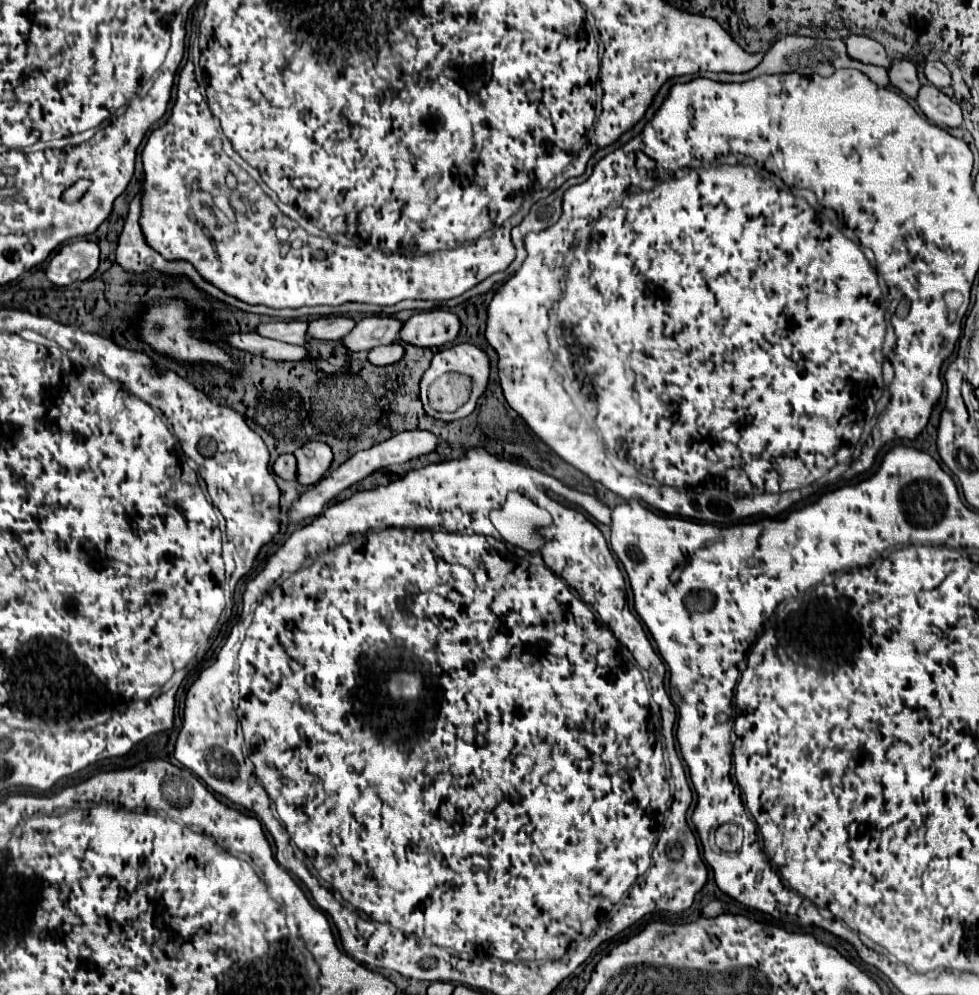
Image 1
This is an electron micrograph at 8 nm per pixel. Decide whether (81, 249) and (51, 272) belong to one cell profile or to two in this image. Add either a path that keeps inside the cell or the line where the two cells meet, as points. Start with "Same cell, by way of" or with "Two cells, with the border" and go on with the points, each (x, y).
Same cell, by way of (63, 258)

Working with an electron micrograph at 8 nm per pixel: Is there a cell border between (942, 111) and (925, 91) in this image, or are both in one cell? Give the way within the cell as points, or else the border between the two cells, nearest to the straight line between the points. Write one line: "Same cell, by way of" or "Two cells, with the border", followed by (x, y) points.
Same cell, by way of (938, 101)

